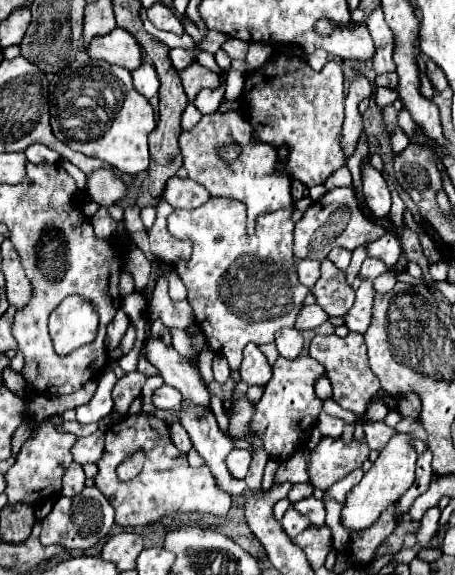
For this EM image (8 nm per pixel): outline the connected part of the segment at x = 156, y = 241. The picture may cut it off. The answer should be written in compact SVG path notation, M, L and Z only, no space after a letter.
M160 201L156 205L156 221L152 225L152 229L148 231L148 237L150 237L150 249L152 253L162 259L164 263L172 265L176 263L178 259L190 259L190 253L192 253L192 245L190 241L180 241L180 239L174 239L168 229L166 229L166 217L174 211L174 207L170 207L168 201Z

